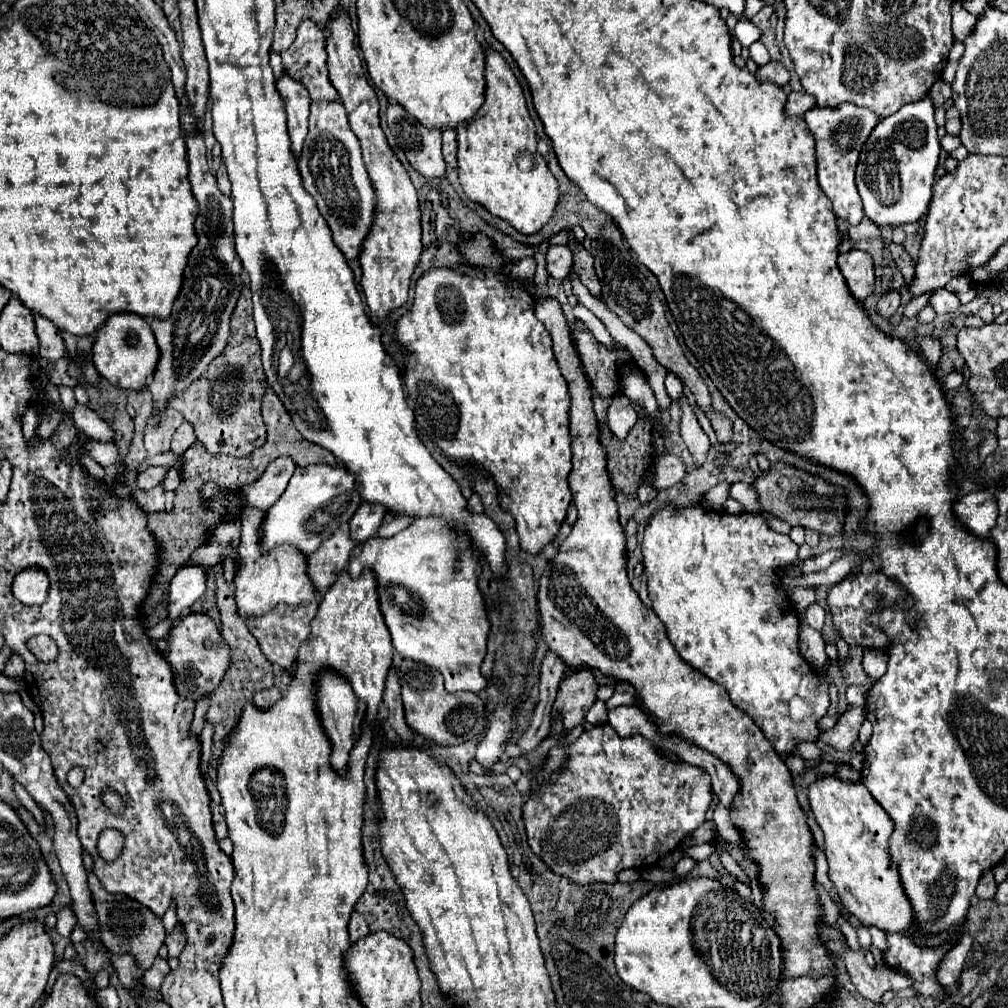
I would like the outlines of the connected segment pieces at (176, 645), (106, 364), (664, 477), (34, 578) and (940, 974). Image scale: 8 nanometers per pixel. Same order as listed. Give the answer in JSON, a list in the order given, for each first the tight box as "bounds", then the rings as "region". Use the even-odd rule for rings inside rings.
[{"bounds":[167,612,229,698],"region":[[[197,612],[187,614],[179,622],[175,622],[167,642],[169,642],[167,662],[171,664],[171,670],[173,670],[175,688],[183,698],[187,696],[197,698],[207,692],[213,692],[219,686],[229,666],[229,644],[223,640],[211,616],[197,614]]]},{"bounds":[93,312,159,390],"region":[[[119,312],[105,320],[105,324],[95,334],[93,344],[93,364],[97,372],[107,378],[109,384],[127,388],[127,390],[139,390],[145,386],[145,378],[153,374],[159,360],[159,348],[155,344],[155,336],[151,326],[131,312]]]},{"bounds":[653,450,687,488],"region":[[[665,450],[659,460],[657,460],[657,472],[653,478],[653,486],[655,488],[669,488],[673,484],[679,484],[687,474],[687,466],[669,454],[669,450]]]},{"bounds":[13,568,49,606],"region":[[[27,568],[21,574],[17,574],[13,582],[13,596],[31,606],[39,606],[47,600],[47,588],[49,588],[49,578],[45,572],[39,568]]]},{"bounds":[937,934,973,986],"region":[[[963,934],[961,940],[941,960],[939,970],[937,970],[937,980],[943,986],[953,986],[953,984],[959,982],[959,978],[965,970],[965,962],[967,962],[967,954],[971,950],[971,944],[973,944],[971,934]]]}]

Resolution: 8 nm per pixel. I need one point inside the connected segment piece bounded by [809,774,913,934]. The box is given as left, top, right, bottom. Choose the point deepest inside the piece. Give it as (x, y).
(856, 828)

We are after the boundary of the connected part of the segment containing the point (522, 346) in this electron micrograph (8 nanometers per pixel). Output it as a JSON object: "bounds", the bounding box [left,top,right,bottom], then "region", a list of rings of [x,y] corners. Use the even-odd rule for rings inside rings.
{"bounds":[395,268,571,554],"region":[[[433,268],[433,270],[427,270],[417,280],[415,300],[413,300],[409,312],[405,312],[397,320],[395,328],[397,328],[397,342],[405,350],[403,382],[405,382],[407,398],[409,398],[409,404],[415,412],[415,420],[417,420],[421,432],[425,434],[425,438],[429,438],[433,444],[437,444],[447,458],[451,458],[455,462],[475,462],[475,466],[479,466],[485,472],[485,476],[497,484],[501,504],[515,518],[521,548],[529,554],[541,552],[543,546],[549,544],[553,540],[553,536],[557,534],[559,526],[563,524],[563,520],[567,516],[567,508],[571,504],[571,490],[567,484],[567,476],[571,472],[571,438],[569,438],[569,406],[571,406],[571,402],[569,402],[567,382],[561,376],[561,370],[559,370],[555,356],[553,356],[553,350],[551,350],[551,336],[545,330],[545,326],[535,318],[531,296],[523,290],[509,290],[495,274],[487,274],[485,278],[479,278],[479,276],[469,276],[459,270],[451,270],[451,268]],[[495,300],[501,300],[505,304],[505,314],[501,318],[497,318],[497,316],[493,316],[493,312],[489,312],[489,304]]]}

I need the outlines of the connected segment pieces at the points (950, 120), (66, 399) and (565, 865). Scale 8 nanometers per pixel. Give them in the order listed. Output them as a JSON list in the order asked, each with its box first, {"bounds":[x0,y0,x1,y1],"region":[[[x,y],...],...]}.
[{"bounds":[945,106,961,136],"region":[[[951,106],[947,110],[947,120],[945,120],[945,130],[951,136],[959,136],[961,132],[961,120],[959,120],[959,110],[955,106]]]},{"bounds":[61,386,75,416],"region":[[[61,386],[61,402],[63,402],[63,408],[65,408],[65,416],[71,414],[71,410],[75,408],[75,396],[73,396],[73,388],[69,386]]]},{"bounds":[523,724,711,884],"region":[[[597,724],[591,730],[583,732],[571,746],[557,746],[551,748],[549,756],[547,756],[547,774],[553,772],[555,768],[563,766],[563,774],[553,782],[553,784],[541,784],[541,790],[535,790],[531,794],[531,798],[525,802],[523,806],[523,818],[525,818],[525,828],[527,828],[527,842],[531,846],[531,850],[557,874],[571,878],[577,884],[589,884],[589,882],[615,882],[615,874],[623,868],[643,868],[649,866],[653,862],[657,862],[661,856],[665,856],[667,852],[673,852],[693,830],[697,830],[707,816],[709,804],[711,804],[711,782],[709,782],[709,774],[703,768],[697,766],[689,766],[687,762],[675,762],[669,760],[665,756],[661,756],[655,746],[641,738],[639,734],[629,736],[629,738],[621,738],[609,724]]]}]

